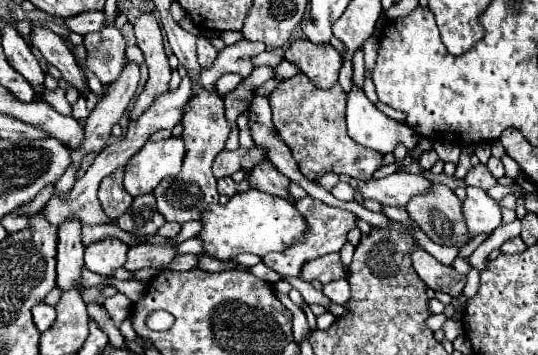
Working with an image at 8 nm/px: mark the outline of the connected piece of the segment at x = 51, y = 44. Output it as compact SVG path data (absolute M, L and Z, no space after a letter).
M38 27L32 31L30 39L32 39L32 45L42 53L42 57L62 73L64 81L68 81L80 95L88 91L86 77L78 67L74 55L70 53L70 49L64 45L62 37L58 37L46 27Z

